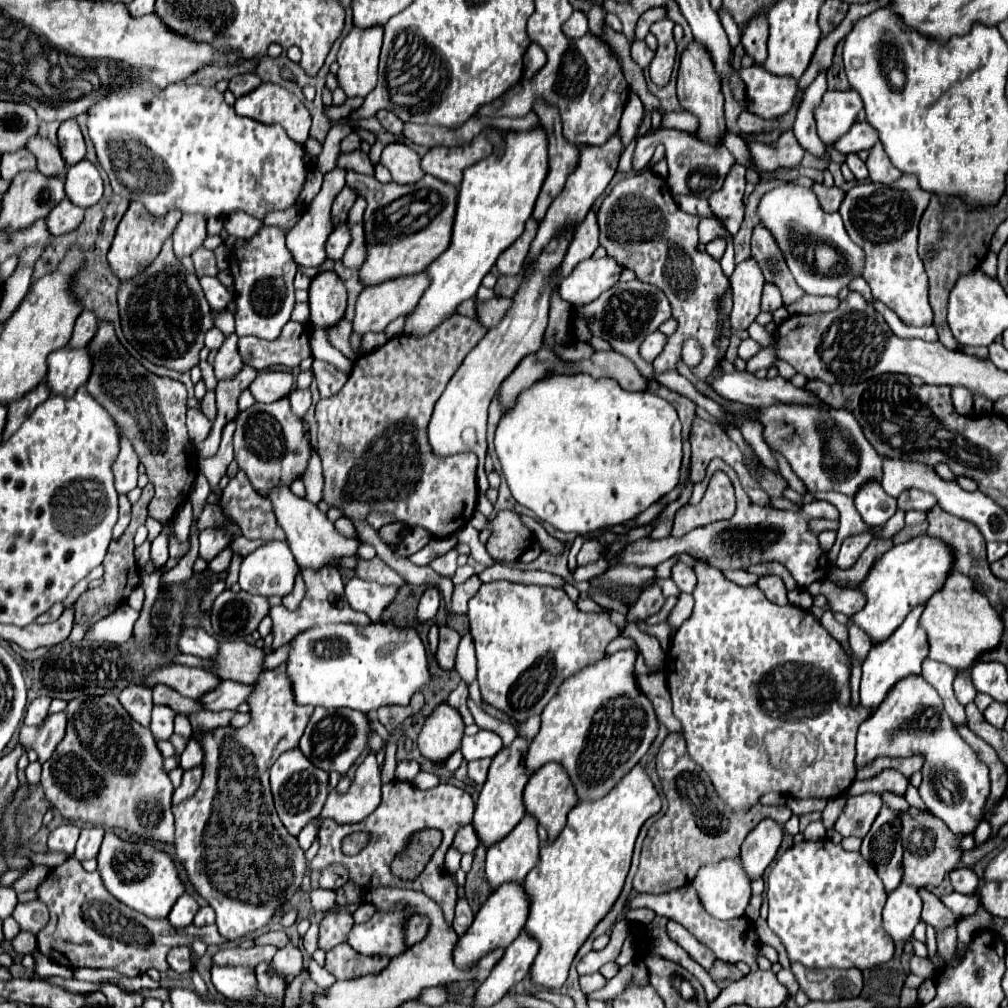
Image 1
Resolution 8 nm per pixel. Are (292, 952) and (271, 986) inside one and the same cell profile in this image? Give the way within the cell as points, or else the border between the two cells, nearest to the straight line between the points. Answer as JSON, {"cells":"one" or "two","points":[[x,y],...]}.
{"cells":"two","points":[[270,962],[270,970],[268,970],[268,974],[270,974],[270,976],[284,976],[284,978],[287,978],[289,980]]}

